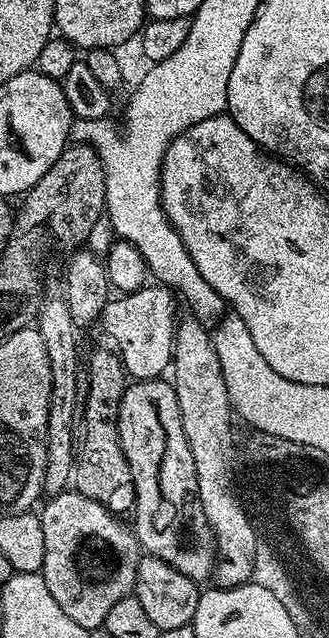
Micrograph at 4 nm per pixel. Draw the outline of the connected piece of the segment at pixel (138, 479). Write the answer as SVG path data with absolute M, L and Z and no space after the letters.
M165 378L143 379L127 386L118 410L118 436L134 478L132 530L138 536L139 548L168 561L184 577L209 580L216 558L214 534L200 505L196 465L184 437L180 405Z

